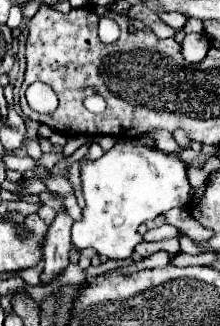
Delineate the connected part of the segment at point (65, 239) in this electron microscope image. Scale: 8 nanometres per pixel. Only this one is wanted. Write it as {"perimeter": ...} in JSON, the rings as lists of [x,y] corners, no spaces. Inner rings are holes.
{"perimeter":[[[58,212],[58,216],[54,218],[54,224],[48,228],[48,240],[44,246],[44,272],[40,276],[42,282],[52,280],[58,272],[64,270],[64,266],[68,266],[68,252],[72,248],[72,240],[70,240],[70,226],[72,226],[72,218],[66,212]]]}

